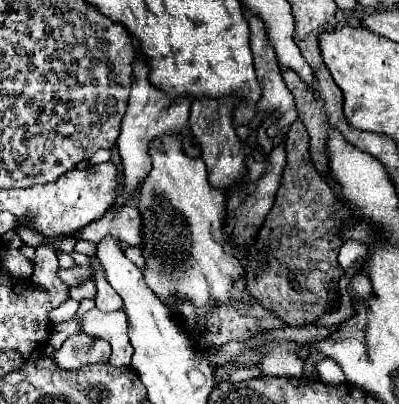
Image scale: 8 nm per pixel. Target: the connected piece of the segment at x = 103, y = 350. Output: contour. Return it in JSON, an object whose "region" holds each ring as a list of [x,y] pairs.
{"region":[[[75,334],[67,338],[59,350],[45,346],[45,354],[51,356],[59,368],[75,370],[87,364],[109,362],[111,346],[107,344],[107,340],[95,340],[87,334]]]}

